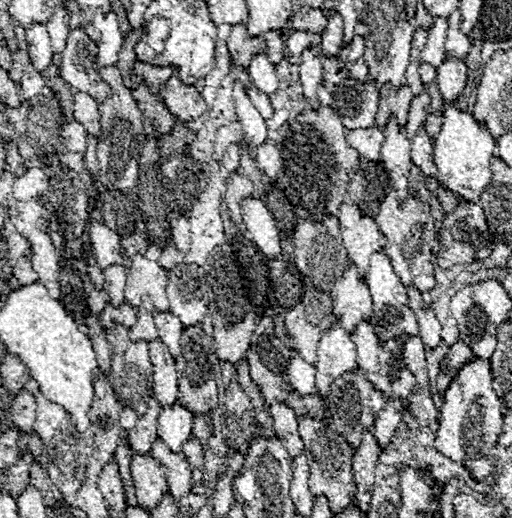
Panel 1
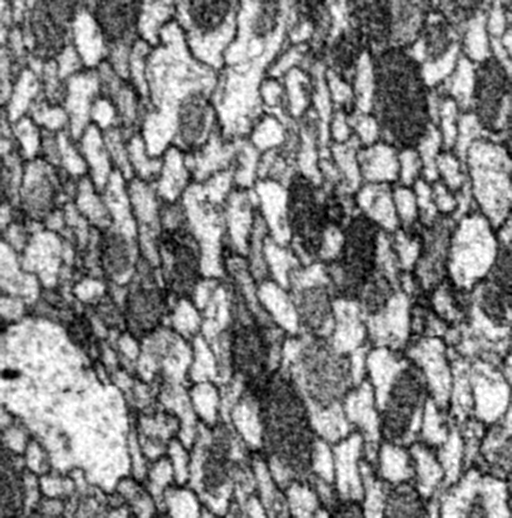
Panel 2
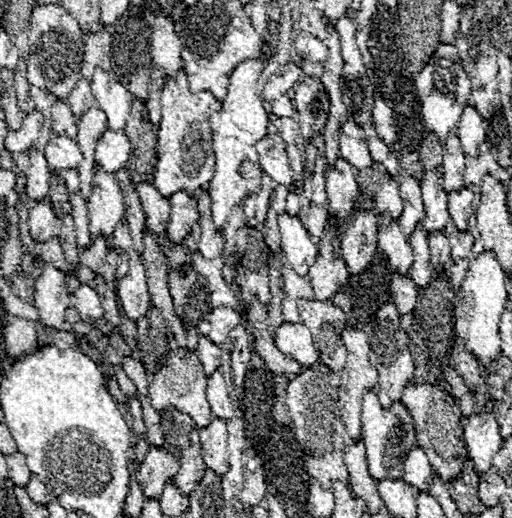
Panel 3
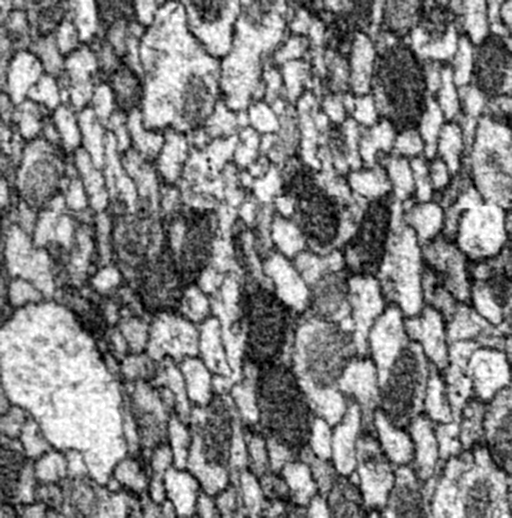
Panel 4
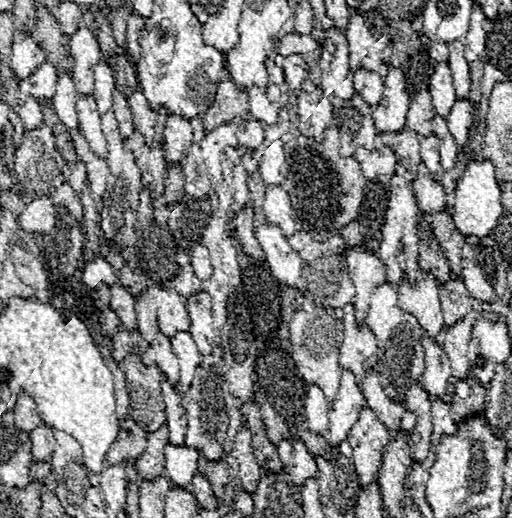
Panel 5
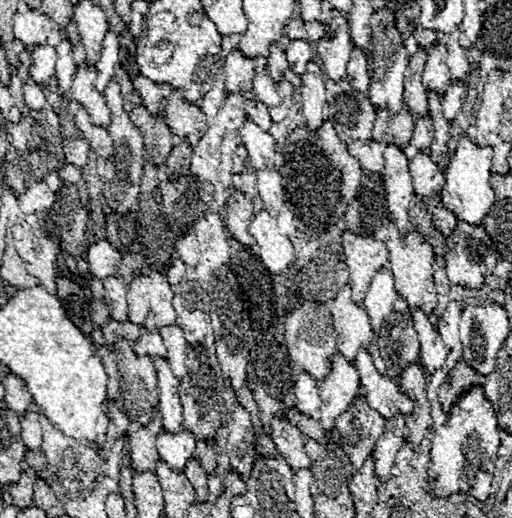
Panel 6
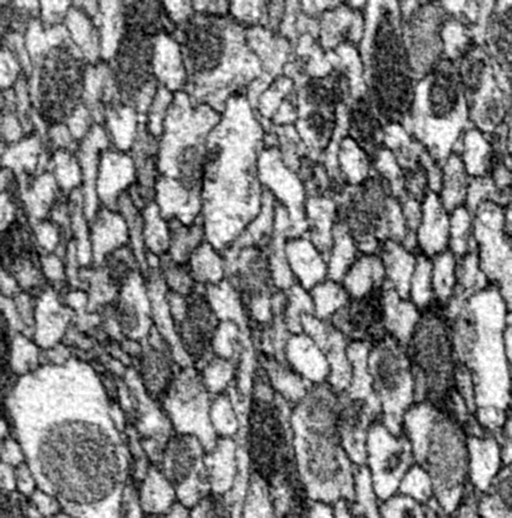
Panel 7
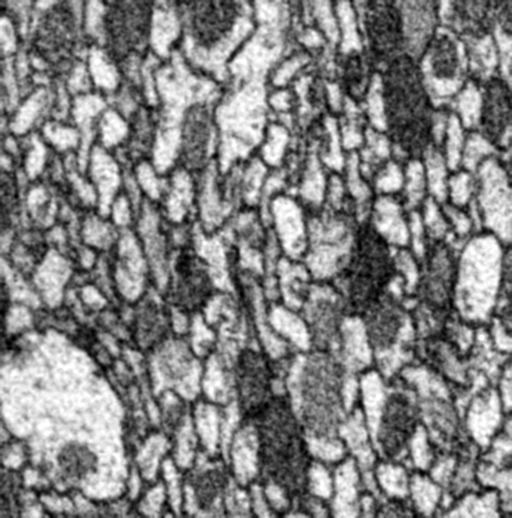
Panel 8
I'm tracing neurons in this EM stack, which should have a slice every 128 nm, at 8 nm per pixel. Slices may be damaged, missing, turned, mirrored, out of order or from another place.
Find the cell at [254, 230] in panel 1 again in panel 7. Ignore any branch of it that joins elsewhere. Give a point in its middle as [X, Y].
[305, 357]

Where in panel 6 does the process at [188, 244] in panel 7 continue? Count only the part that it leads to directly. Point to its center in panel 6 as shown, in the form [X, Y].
[182, 118]

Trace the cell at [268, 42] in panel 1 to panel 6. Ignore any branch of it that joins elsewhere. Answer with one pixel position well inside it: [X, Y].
[277, 64]

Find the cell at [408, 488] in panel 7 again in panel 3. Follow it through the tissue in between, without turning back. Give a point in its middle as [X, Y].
[418, 474]

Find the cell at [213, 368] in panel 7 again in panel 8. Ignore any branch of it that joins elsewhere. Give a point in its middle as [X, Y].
[202, 339]

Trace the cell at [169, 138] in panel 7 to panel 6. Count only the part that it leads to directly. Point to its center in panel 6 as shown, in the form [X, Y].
[185, 51]

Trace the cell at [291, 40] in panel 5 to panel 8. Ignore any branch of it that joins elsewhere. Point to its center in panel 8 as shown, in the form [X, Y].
[282, 77]

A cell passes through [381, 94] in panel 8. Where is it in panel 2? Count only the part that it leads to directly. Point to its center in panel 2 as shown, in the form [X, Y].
[364, 84]

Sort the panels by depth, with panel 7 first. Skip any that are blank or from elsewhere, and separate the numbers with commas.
7, 3, 8, 2, 4, 5, 6, 1

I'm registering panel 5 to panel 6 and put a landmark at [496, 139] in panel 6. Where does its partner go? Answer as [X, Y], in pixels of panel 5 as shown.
[501, 134]

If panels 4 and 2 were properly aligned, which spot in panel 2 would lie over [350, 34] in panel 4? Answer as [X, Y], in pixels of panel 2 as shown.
[350, 35]

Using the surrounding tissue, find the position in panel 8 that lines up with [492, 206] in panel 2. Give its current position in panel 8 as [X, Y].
[499, 205]

